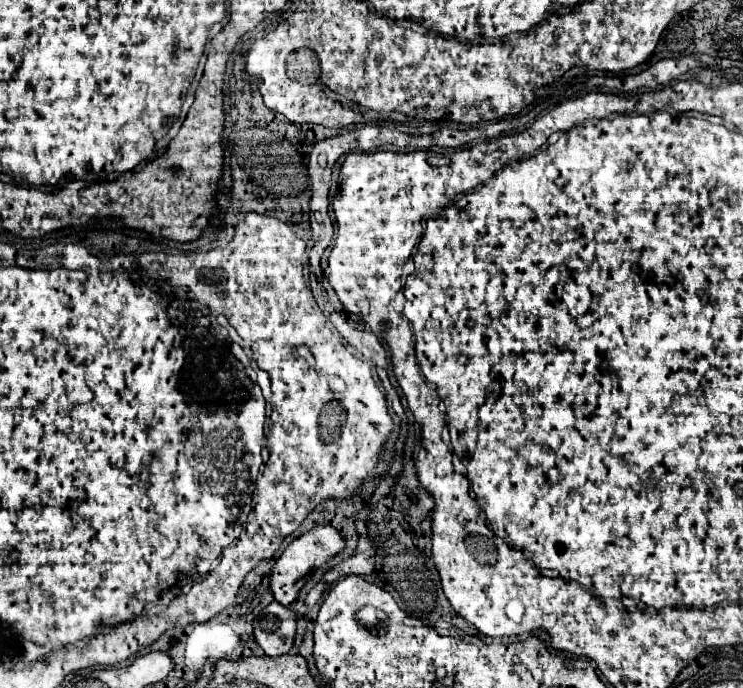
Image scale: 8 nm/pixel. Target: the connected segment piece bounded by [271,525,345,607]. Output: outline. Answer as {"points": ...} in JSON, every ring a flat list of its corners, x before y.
{"points":[[315,525,313,529,309,529,307,533,303,533,301,537,293,539,287,549,281,553,281,557,277,559,277,563,273,565,271,571,271,591,275,595,275,601,279,601,281,605,289,605,291,601,297,599,301,587,307,581,307,575,315,569,319,569,329,557,337,555,339,551,343,551,345,541,341,539,339,531,333,529,331,525]]}

